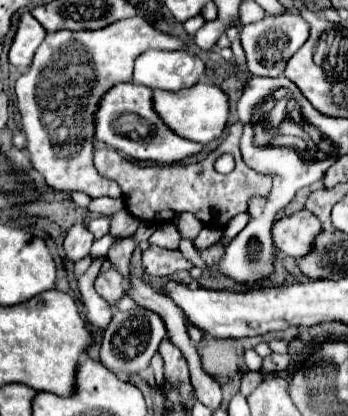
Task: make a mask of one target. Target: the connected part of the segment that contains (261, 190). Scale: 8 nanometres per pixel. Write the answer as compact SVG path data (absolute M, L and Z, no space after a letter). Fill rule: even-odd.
M235 123L229 127L229 135L223 141L223 145L209 153L207 159L195 165L155 165L155 163L139 163L123 159L115 149L95 149L95 167L97 171L119 183L125 195L125 203L129 205L129 213L137 217L139 221L151 221L159 219L163 223L169 223L175 213L193 213L197 219L201 219L203 225L213 227L225 227L237 213L247 211L249 199L253 197L265 197L271 191L271 177L257 173L249 169L241 161L239 151L239 139L243 135L243 125ZM221 153L231 153L235 157L235 169L229 175L221 175L215 171L213 163ZM143 213L149 213L149 217Z

